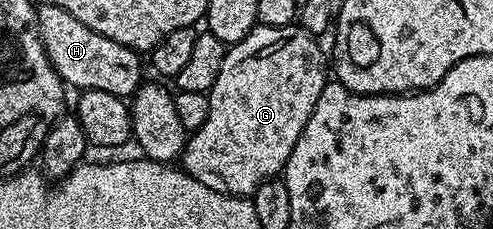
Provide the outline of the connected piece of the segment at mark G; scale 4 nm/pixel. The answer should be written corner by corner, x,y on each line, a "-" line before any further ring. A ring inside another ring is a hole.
292,22
285,26
259,24
252,28
251,33
244,40
230,45
225,54
225,62
221,62
221,71
217,74
217,82
213,82
210,92
207,93
209,118
200,128
194,129
188,135
187,147
183,149
181,157
182,171
186,172
188,176
197,178
197,182
209,186
209,190
217,190
221,194
242,196
244,198
254,196
255,191
266,184
268,180
276,179
286,169
289,154
293,154
293,146
297,146
297,138
301,138
301,130
305,130
305,122
309,122
309,118
317,106
317,98
321,98
321,90
329,82
329,64
328,61
327,64
323,61
323,52
319,49
319,43
320,41
311,33
299,27
298,23

